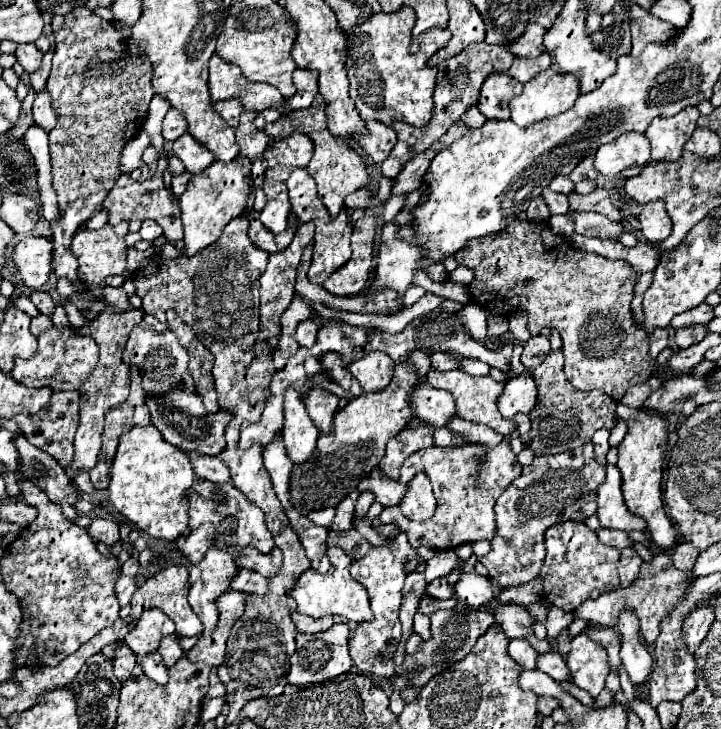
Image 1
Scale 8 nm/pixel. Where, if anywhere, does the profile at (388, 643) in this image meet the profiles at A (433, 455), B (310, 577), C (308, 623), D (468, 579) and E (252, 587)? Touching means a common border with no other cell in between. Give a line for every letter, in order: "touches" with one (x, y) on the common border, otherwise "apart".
A: touches (408, 541)
B: touches (366, 592)
C: apart
D: apart
E: apart

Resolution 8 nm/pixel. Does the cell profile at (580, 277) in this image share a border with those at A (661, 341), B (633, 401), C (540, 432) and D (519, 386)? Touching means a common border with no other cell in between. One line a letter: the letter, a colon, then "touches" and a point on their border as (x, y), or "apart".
A: touches (648, 350)
B: touches (635, 385)
C: touches (580, 389)
D: apart

